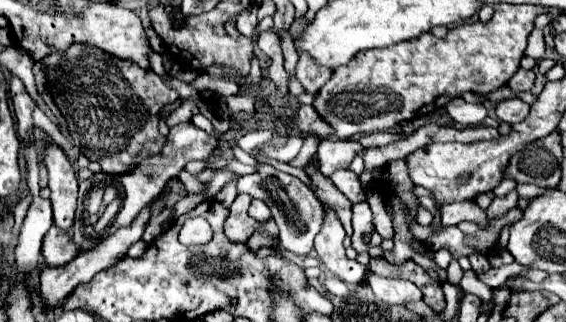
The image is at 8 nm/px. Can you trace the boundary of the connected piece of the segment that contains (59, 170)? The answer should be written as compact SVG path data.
M52 144L46 150L44 162L50 174L48 188L52 192L50 202L54 210L54 226L70 232L70 226L74 226L74 210L76 210L76 198L78 198L76 168L68 162L68 158L58 148L58 144Z

